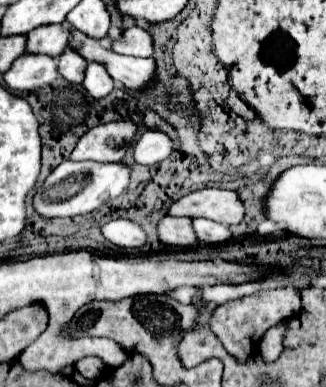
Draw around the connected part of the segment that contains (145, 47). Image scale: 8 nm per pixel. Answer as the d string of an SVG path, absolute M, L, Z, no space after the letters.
M132 26L132 28L126 28L120 36L114 36L110 48L116 54L148 58L152 56L152 36L146 30Z

